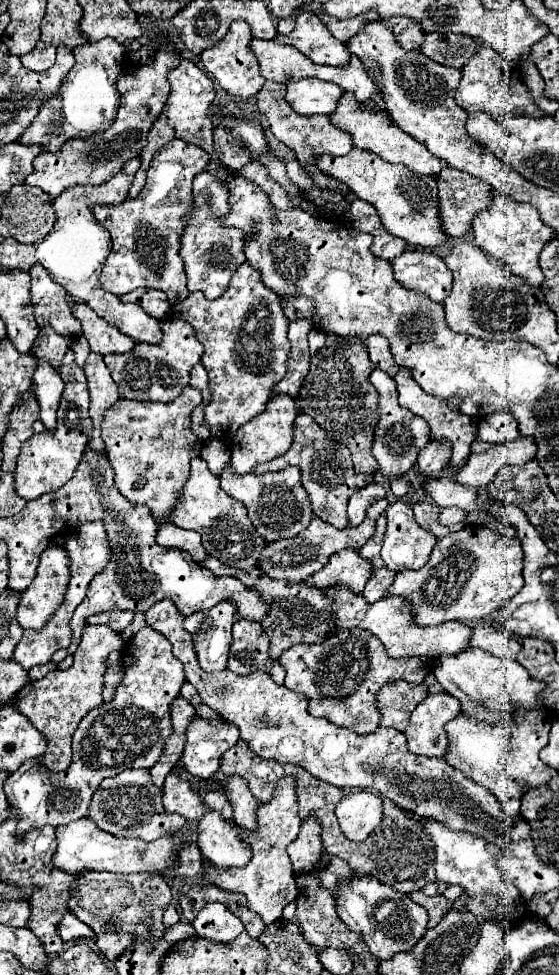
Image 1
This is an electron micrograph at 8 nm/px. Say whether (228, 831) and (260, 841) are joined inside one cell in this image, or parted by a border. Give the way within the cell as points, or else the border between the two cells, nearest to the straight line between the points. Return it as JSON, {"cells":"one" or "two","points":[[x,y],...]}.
{"cells":"two","points":[[208,865],[228,870],[244,868],[250,863],[252,860],[252,848],[241,836],[242,829]]}

